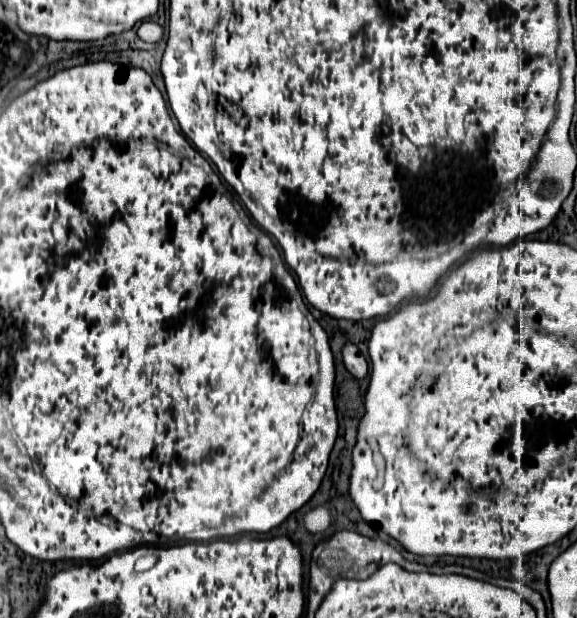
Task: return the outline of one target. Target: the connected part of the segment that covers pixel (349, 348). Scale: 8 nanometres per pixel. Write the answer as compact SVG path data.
M347 344L343 348L343 360L345 360L345 368L357 378L363 380L369 374L369 364L367 360L359 354L359 350L353 344Z

